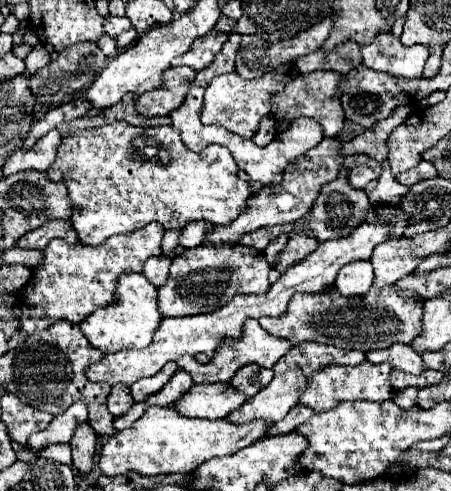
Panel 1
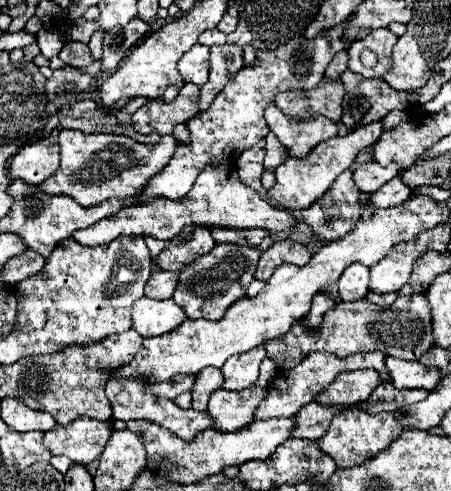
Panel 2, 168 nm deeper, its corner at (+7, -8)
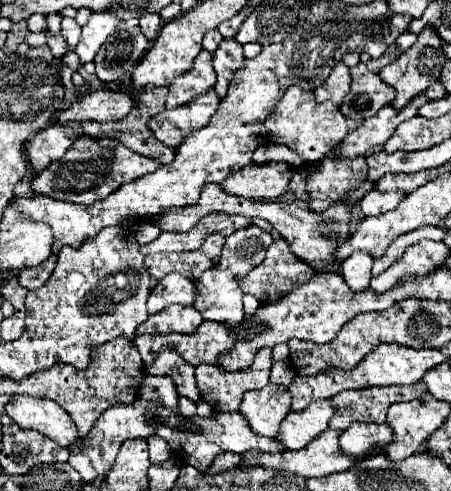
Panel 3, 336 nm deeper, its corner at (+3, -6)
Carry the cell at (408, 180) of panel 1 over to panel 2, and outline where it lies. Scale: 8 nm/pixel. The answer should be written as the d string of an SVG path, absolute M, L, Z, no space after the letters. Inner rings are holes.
M395 176L393 180L389 180L387 184L383 184L381 190L373 192L373 196L367 198L367 208L391 208L391 206L399 206L401 202L405 202L411 196L409 186L405 186L401 182L399 176Z

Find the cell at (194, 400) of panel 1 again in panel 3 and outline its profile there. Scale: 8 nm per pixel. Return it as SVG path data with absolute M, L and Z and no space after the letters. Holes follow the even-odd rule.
M267 384L261 390L249 390L241 400L239 414L255 434L273 438L281 418L289 414L289 392L285 386L277 384Z

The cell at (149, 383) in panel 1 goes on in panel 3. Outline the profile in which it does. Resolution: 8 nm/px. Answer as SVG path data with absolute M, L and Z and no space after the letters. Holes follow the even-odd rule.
M164 346L155 362L146 371L153 376L171 376L179 390L179 396L187 396L193 402L201 398L195 382L195 368L187 364L177 352L173 352L171 346Z

